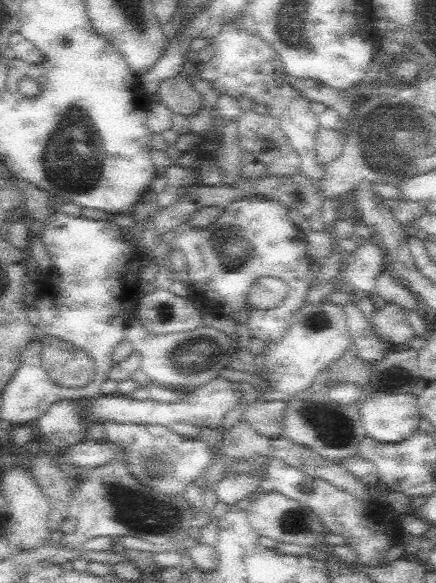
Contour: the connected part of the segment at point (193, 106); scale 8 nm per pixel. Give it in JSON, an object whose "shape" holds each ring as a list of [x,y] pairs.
{"shape":[[[173,76],[159,82],[157,98],[171,110],[179,114],[195,114],[201,110],[201,96],[191,88],[191,82],[185,76]]]}

